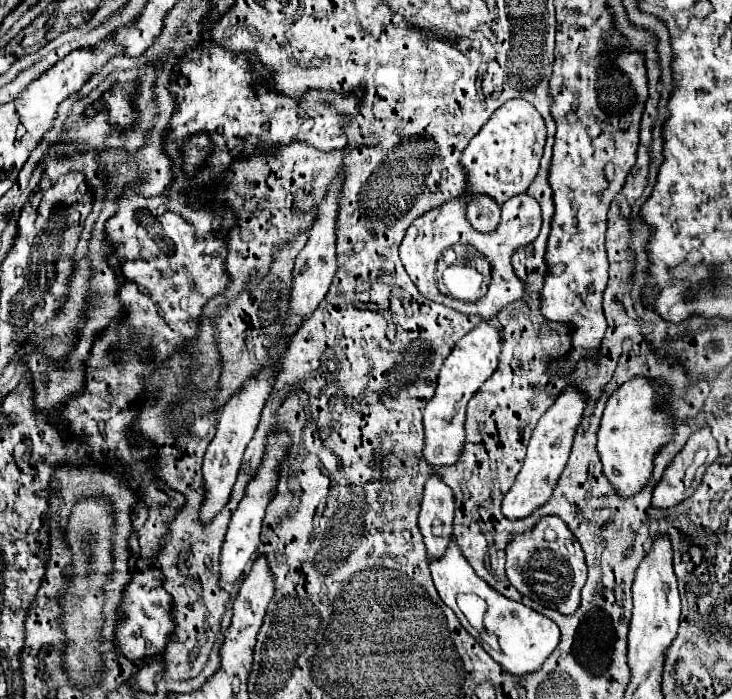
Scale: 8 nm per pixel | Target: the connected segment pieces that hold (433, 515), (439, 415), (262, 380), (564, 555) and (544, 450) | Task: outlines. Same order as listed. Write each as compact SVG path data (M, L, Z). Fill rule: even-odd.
M430 476L424 488L422 510L418 516L418 528L426 544L428 560L444 556L448 542L454 538L454 496L452 490L440 482L438 476Z
M482 322L474 330L470 330L462 340L458 340L446 358L444 366L438 372L438 386L432 400L424 408L422 424L424 424L424 458L430 466L452 466L460 460L464 450L464 420L466 420L466 404L476 394L476 390L494 374L498 364L498 354L502 350L500 332Z
M264 368L260 374L256 374L254 378L250 378L242 390L230 398L230 402L224 406L224 410L218 416L218 426L216 426L216 436L210 442L206 456L204 456L204 464L202 464L202 478L204 478L204 502L200 506L200 522L208 524L212 522L212 518L228 504L230 500L230 492L232 486L236 482L240 464L242 464L242 454L248 446L248 442L252 440L252 434L256 430L256 424L260 420L260 412L262 406L272 390L272 382L276 378L278 370L276 368Z
M546 516L534 526L532 532L514 536L514 540L508 544L506 574L510 584L520 594L568 616L580 606L580 590L586 582L584 552L558 516Z
M568 388L556 398L554 406L540 418L536 430L532 432L524 466L520 474L516 476L514 486L502 500L502 514L508 520L520 520L520 518L530 516L536 508L544 506L544 502L548 502L548 498L552 496L552 490L556 488L556 482L568 462L572 440L582 420L584 402L586 402L586 396L582 392L578 392L576 388Z

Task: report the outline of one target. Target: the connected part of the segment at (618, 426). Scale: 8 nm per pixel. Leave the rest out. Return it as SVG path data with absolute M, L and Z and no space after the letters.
M636 376L622 384L610 398L600 422L598 430L598 454L602 462L602 472L612 482L618 496L634 496L652 478L652 460L658 448L672 440L674 434L674 418L670 412L664 412L656 406L656 398L666 392L666 386L660 386L654 380Z

